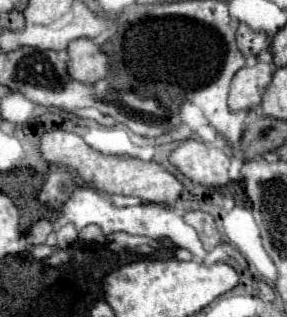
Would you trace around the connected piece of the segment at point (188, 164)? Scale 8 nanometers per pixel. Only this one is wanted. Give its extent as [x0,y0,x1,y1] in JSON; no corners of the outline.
[169,139,231,187]

